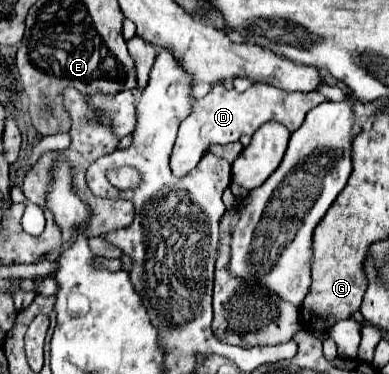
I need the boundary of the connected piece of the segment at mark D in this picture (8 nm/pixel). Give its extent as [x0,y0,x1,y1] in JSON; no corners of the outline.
[170,82,328,176]

